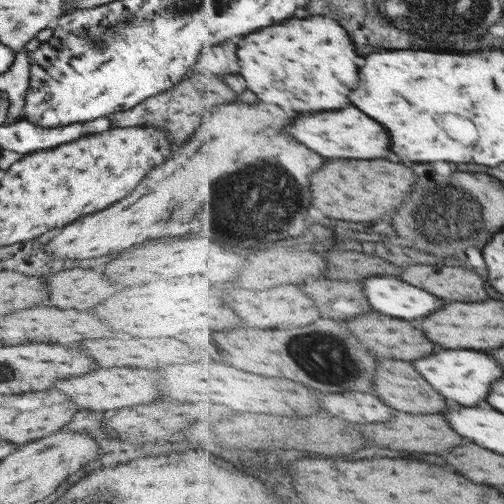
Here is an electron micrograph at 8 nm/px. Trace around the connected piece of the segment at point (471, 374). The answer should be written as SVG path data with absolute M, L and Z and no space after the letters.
M443 350L417 360L415 368L437 392L463 406L477 406L487 398L491 384L503 376L503 368L491 356L475 350Z

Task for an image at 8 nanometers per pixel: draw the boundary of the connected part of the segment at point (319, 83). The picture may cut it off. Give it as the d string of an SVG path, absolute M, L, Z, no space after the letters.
M313 16L313 18L305 18L305 20L291 18L291 20L285 20L281 24L263 28L259 32L253 32L253 34L249 34L249 36L245 36L241 40L237 54L239 54L239 60L241 60L241 72L239 74L247 80L249 90L253 90L267 104L279 104L281 108L291 108L291 110L297 110L297 112L321 112L321 110L339 110L339 108L345 108L345 106L349 106L349 94L351 94L351 90L355 90L357 84L359 84L359 64L357 64L359 54L355 52L355 44L349 38L347 30L337 20L327 18L327 16Z

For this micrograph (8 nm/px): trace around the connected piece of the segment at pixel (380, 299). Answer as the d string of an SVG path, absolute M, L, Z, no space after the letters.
M375 275L363 280L371 306L387 316L415 320L441 308L441 300L395 275Z

